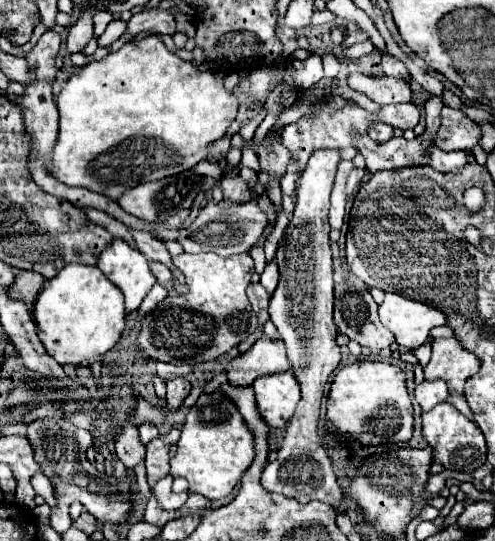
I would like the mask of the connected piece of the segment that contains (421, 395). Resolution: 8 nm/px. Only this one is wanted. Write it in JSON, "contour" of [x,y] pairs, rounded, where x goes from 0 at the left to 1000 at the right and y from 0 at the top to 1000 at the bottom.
{"contour":[[[883,701],[883,704],[855,704],[851,712],[838,715],[838,738],[851,749],[855,760],[875,756],[883,745],[903,741],[903,712]]]}

